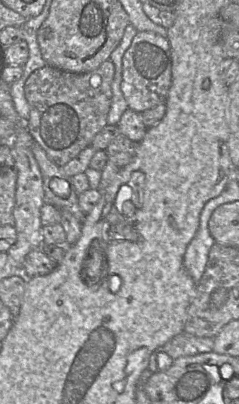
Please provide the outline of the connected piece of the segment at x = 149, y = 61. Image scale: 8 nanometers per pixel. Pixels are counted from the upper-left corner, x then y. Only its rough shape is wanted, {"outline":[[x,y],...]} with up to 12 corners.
{"outline":[[137,32],[122,59],[128,109],[165,104],[168,40]]}

